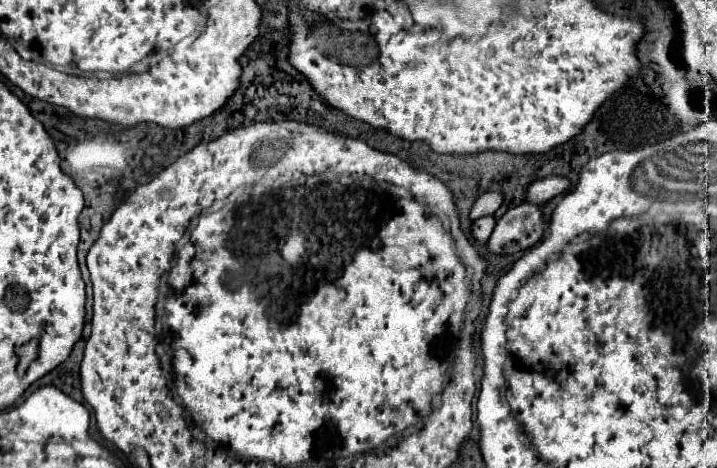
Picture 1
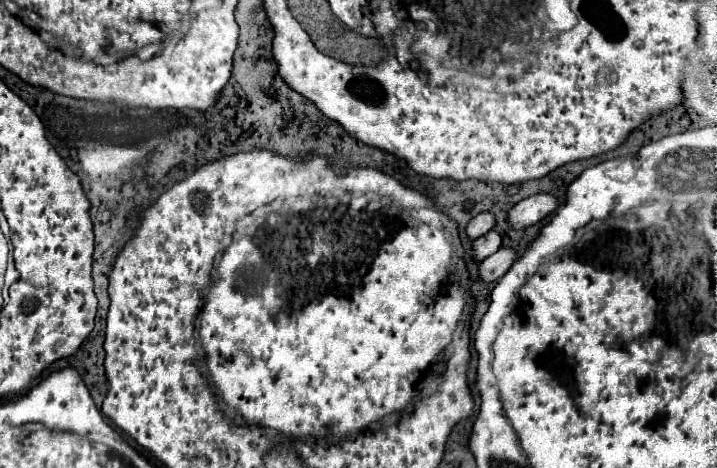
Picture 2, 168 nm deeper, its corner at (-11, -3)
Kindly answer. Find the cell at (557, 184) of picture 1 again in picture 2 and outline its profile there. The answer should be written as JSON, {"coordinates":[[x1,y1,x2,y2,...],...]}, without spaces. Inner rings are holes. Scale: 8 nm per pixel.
{"coordinates":[[538,193,538,195,530,195,526,199,522,199,520,203,516,203,510,211,510,225,514,229,524,229,528,225,534,225,538,221,542,221,546,215,554,213,560,207,560,199,552,193]]}

